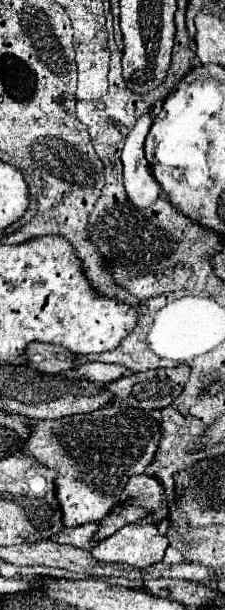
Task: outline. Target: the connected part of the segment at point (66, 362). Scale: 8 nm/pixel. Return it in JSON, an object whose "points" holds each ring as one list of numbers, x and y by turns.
{"points":[[33,342,33,346,29,346,29,350,25,352,25,358,27,358,29,366,33,366,45,374,61,374,67,370,75,370,75,366,77,366,75,354,57,344]]}

